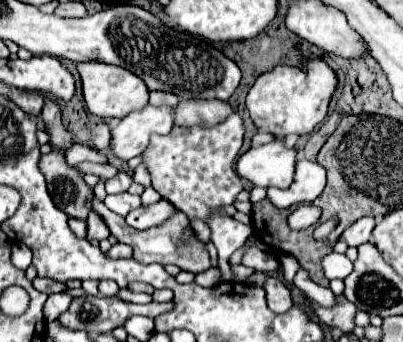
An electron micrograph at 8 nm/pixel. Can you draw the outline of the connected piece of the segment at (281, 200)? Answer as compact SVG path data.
M297 161L295 181L287 189L269 187L267 197L275 207L291 207L301 203L313 203L325 189L325 169L317 161Z

